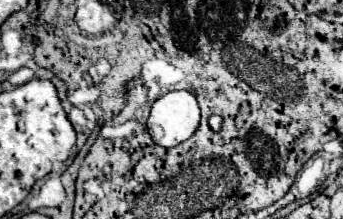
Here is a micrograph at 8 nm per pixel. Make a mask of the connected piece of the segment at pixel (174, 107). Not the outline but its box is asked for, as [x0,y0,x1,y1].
[148,91,200,147]

